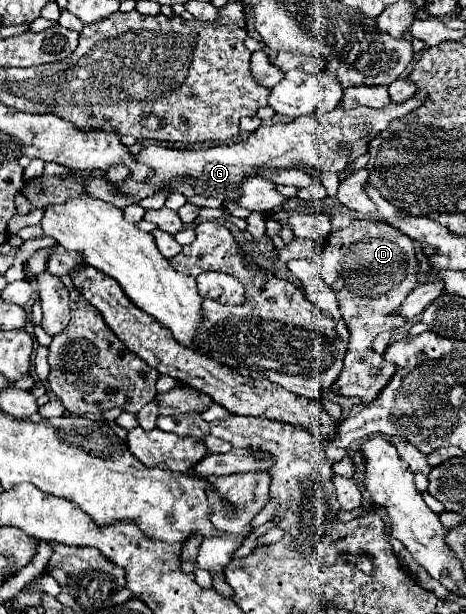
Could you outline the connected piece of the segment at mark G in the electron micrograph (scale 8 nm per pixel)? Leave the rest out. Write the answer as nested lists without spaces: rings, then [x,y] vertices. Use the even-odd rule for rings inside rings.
[[[425,92],[415,94],[411,100],[403,104],[389,104],[385,108],[357,108],[357,110],[341,110],[335,108],[333,112],[319,114],[315,112],[313,116],[301,116],[293,120],[291,124],[273,124],[273,126],[261,126],[255,134],[249,136],[245,142],[233,142],[233,144],[223,144],[207,150],[175,150],[175,148],[165,148],[159,144],[145,144],[143,152],[137,154],[137,158],[151,166],[155,170],[153,182],[135,182],[131,176],[127,182],[119,186],[113,186],[105,178],[91,178],[91,176],[77,176],[63,182],[59,176],[41,176],[35,180],[25,182],[23,192],[33,204],[33,208],[45,208],[45,204],[63,204],[67,202],[69,196],[75,196],[75,190],[79,192],[79,184],[83,192],[89,192],[91,196],[97,196],[105,202],[115,204],[117,208],[125,208],[129,204],[141,202],[143,198],[155,194],[161,186],[171,186],[171,190],[177,190],[185,196],[193,194],[203,194],[203,196],[215,196],[221,200],[237,200],[237,188],[241,184],[243,176],[255,176],[257,166],[271,166],[271,168],[297,168],[301,162],[311,164],[321,170],[331,170],[331,172],[341,172],[345,168],[345,160],[337,158],[335,150],[341,144],[347,144],[355,156],[361,156],[367,152],[367,142],[385,130],[391,120],[399,116],[407,116],[413,108],[421,106],[425,100]]]

